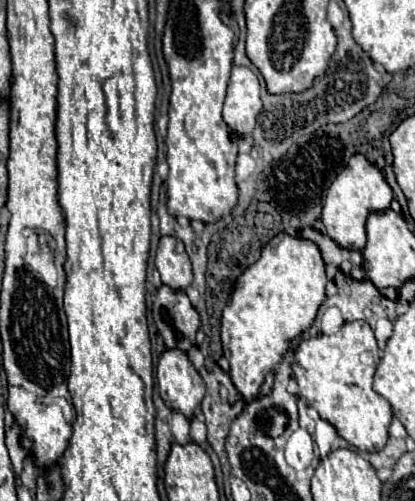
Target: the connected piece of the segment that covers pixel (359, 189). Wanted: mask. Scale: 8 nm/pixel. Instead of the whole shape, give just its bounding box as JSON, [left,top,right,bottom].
[321,154,393,250]

